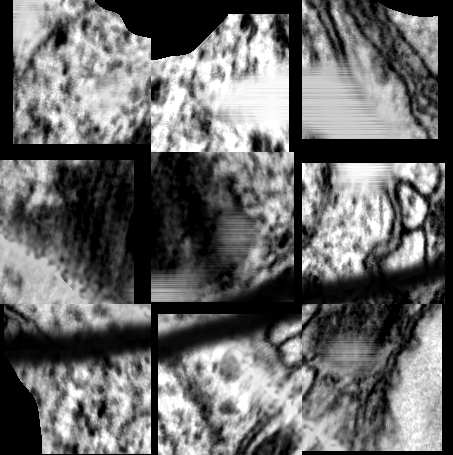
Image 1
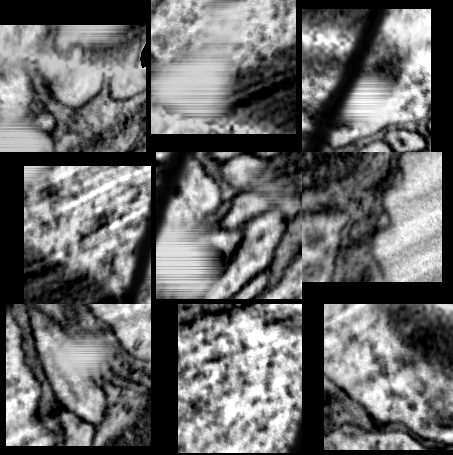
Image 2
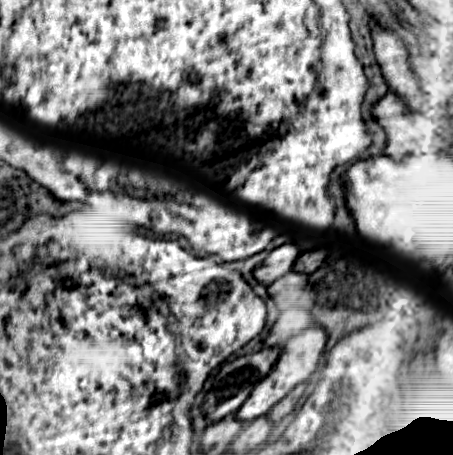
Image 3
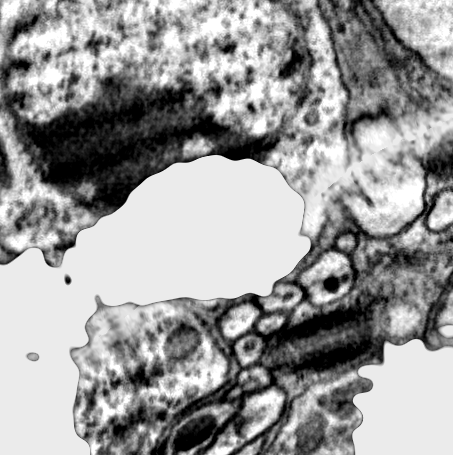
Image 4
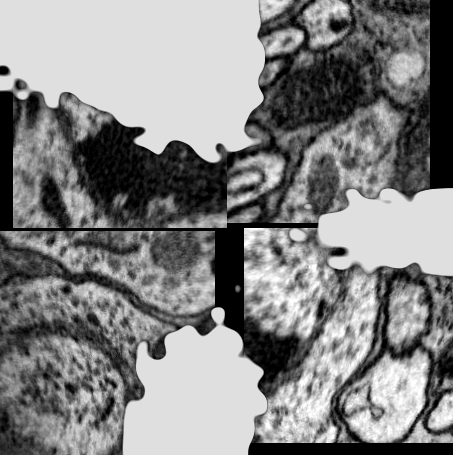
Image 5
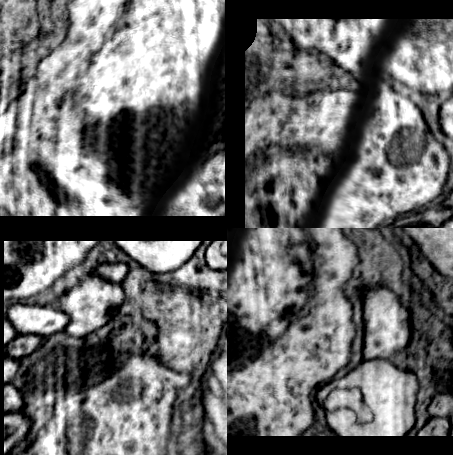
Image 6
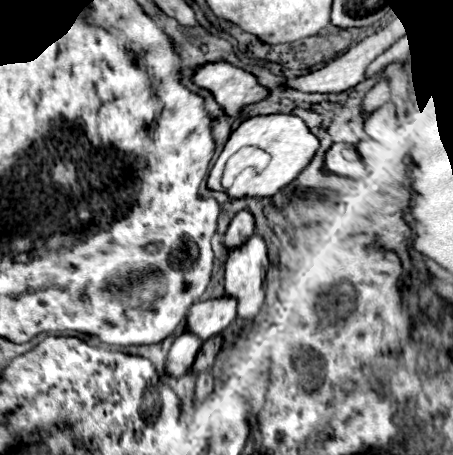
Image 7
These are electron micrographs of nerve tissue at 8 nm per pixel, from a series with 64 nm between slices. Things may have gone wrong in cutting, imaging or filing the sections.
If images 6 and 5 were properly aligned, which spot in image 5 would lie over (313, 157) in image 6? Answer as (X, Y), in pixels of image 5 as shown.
(56, 346)

